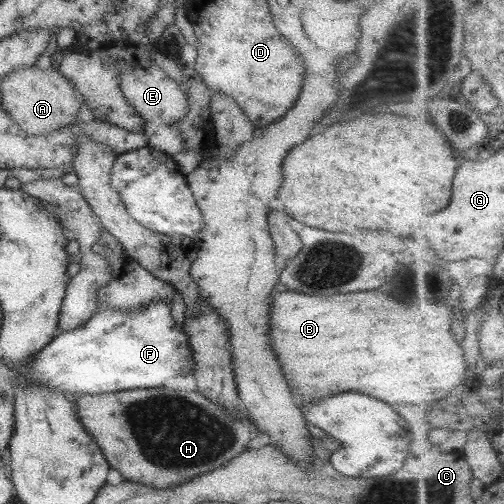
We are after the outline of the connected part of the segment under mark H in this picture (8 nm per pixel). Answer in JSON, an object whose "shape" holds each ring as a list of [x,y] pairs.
{"shape":[[[159,386],[153,389],[133,389],[97,395],[76,393],[70,399],[75,404],[77,420],[84,426],[87,434],[93,437],[93,442],[108,465],[117,470],[123,480],[152,486],[155,489],[177,486],[181,482],[187,482],[223,466],[231,458],[236,458],[254,445],[259,436],[259,432],[249,422],[248,414],[227,413],[221,406],[207,401],[196,391],[168,390]]]}

